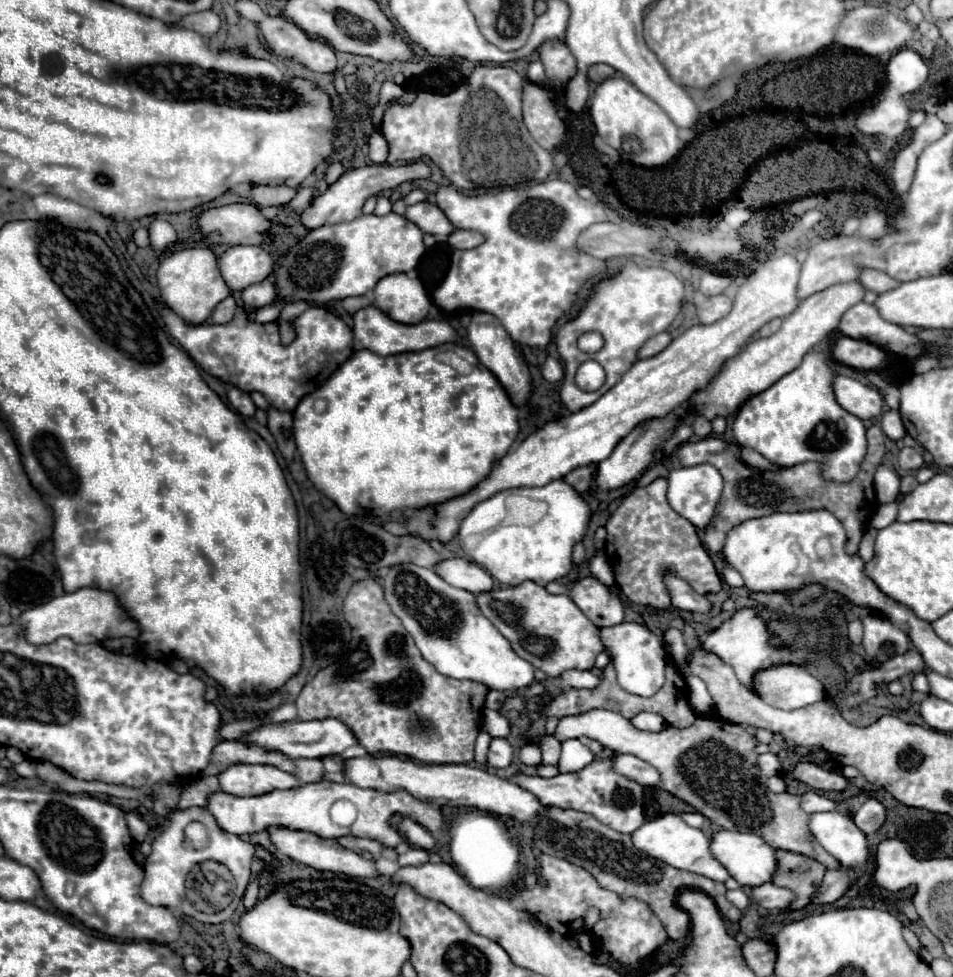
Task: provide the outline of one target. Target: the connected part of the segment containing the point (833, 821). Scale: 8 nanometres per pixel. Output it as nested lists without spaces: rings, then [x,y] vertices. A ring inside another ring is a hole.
[[[819,812],[811,814],[809,826],[817,842],[835,856],[841,866],[863,876],[869,862],[869,844],[865,834],[853,824],[851,816],[841,812]]]

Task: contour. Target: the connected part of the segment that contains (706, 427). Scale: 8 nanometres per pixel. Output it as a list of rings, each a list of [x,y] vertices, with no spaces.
[[[697,416],[693,420],[693,432],[699,436],[699,438],[707,438],[711,434],[711,422],[705,420],[703,416]]]

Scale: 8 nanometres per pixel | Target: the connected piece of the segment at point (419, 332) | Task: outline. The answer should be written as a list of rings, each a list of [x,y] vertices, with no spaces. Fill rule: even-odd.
[[[375,306],[363,308],[353,316],[353,350],[371,350],[375,354],[387,356],[387,354],[401,354],[401,352],[419,352],[419,350],[435,348],[435,346],[441,346],[447,342],[457,344],[459,336],[451,328],[451,324],[447,324],[443,320],[425,320],[425,322],[419,322],[413,326],[399,324]]]

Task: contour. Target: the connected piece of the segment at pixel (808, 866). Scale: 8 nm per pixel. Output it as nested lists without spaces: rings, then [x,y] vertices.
[[[777,850],[777,872],[771,882],[793,890],[797,900],[791,904],[791,908],[803,908],[809,904],[813,890],[821,884],[823,874],[823,864],[801,854]]]

